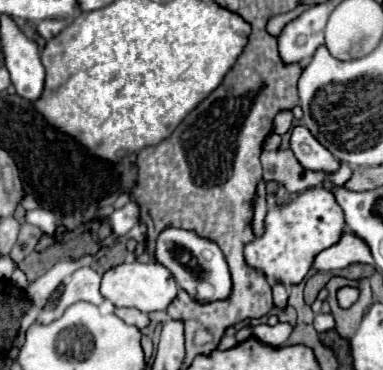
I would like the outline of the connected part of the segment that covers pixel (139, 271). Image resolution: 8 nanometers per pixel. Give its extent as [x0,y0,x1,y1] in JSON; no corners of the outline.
[102,262,178,312]

